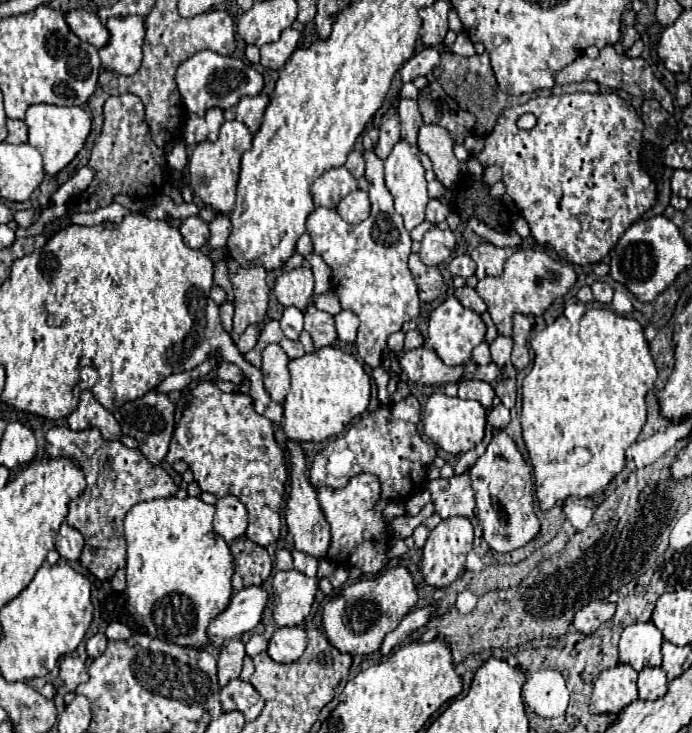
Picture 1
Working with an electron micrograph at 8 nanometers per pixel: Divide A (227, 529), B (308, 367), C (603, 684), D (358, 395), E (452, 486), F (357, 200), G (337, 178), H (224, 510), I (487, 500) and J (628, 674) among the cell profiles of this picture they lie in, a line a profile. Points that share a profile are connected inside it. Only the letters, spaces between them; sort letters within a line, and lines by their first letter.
A H
B D
C J
E
F
G
I

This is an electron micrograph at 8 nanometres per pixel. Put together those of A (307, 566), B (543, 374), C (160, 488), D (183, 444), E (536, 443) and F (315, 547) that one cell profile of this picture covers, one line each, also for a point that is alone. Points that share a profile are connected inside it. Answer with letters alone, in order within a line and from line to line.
A
B E
C
D
F

